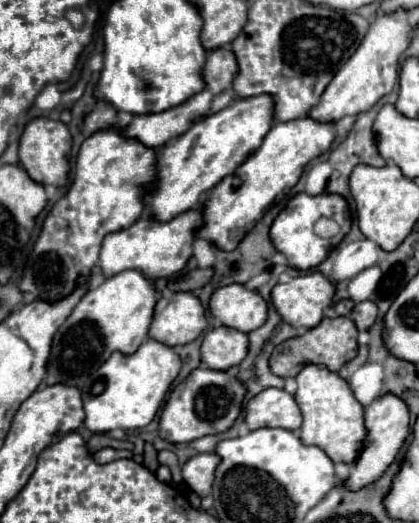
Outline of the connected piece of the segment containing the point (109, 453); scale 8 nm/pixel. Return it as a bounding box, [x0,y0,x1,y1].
[94,448,132,464]

